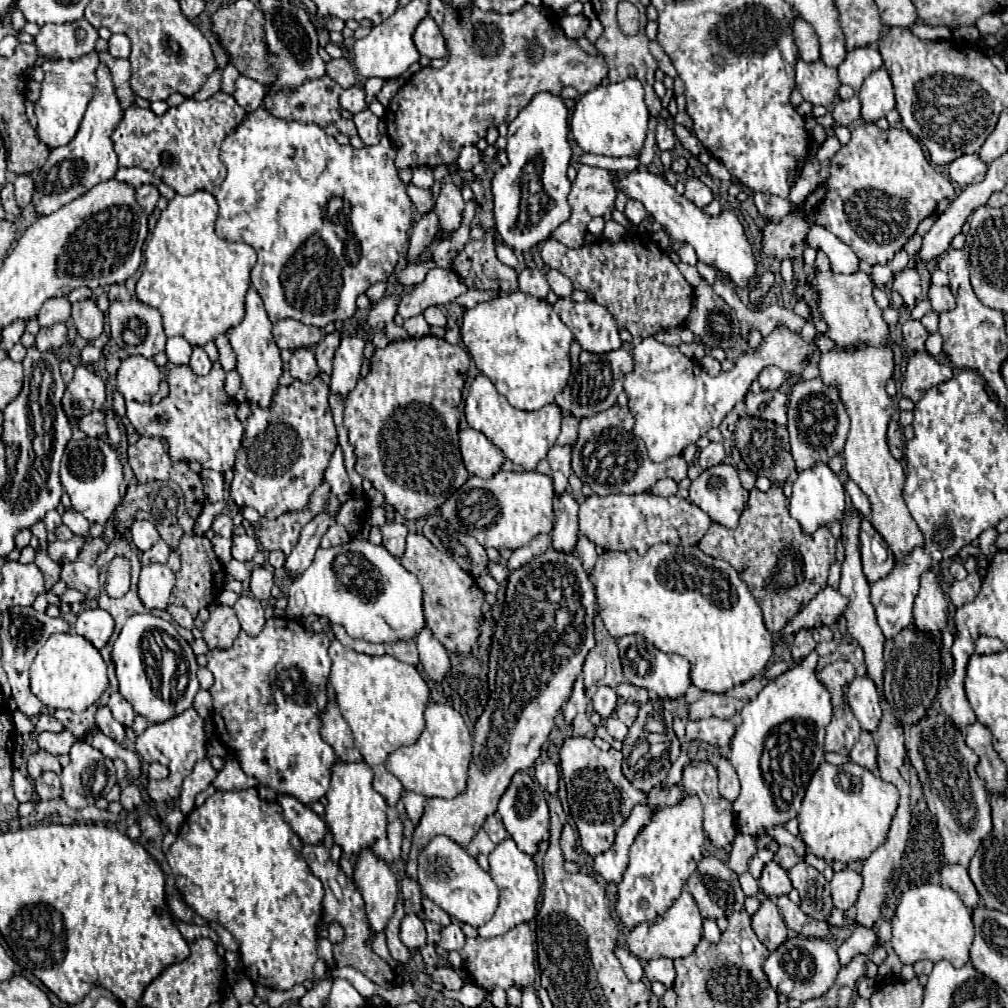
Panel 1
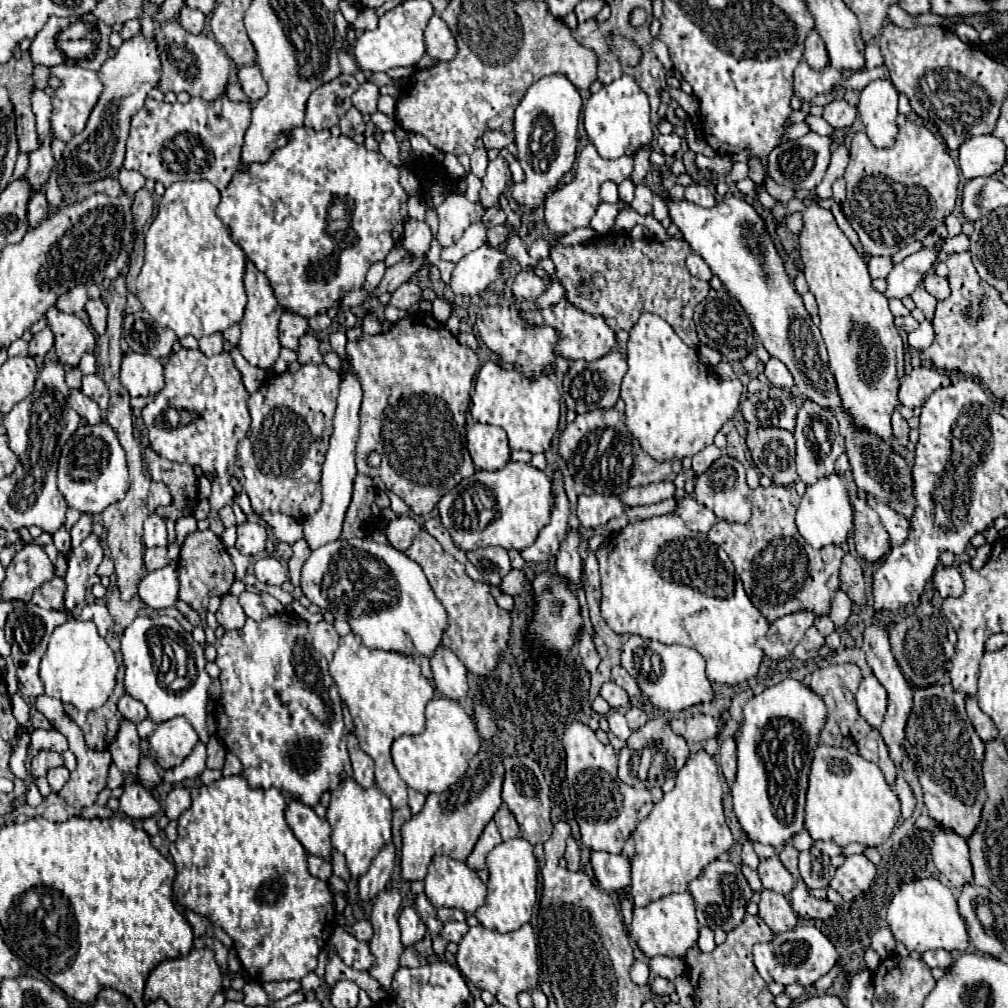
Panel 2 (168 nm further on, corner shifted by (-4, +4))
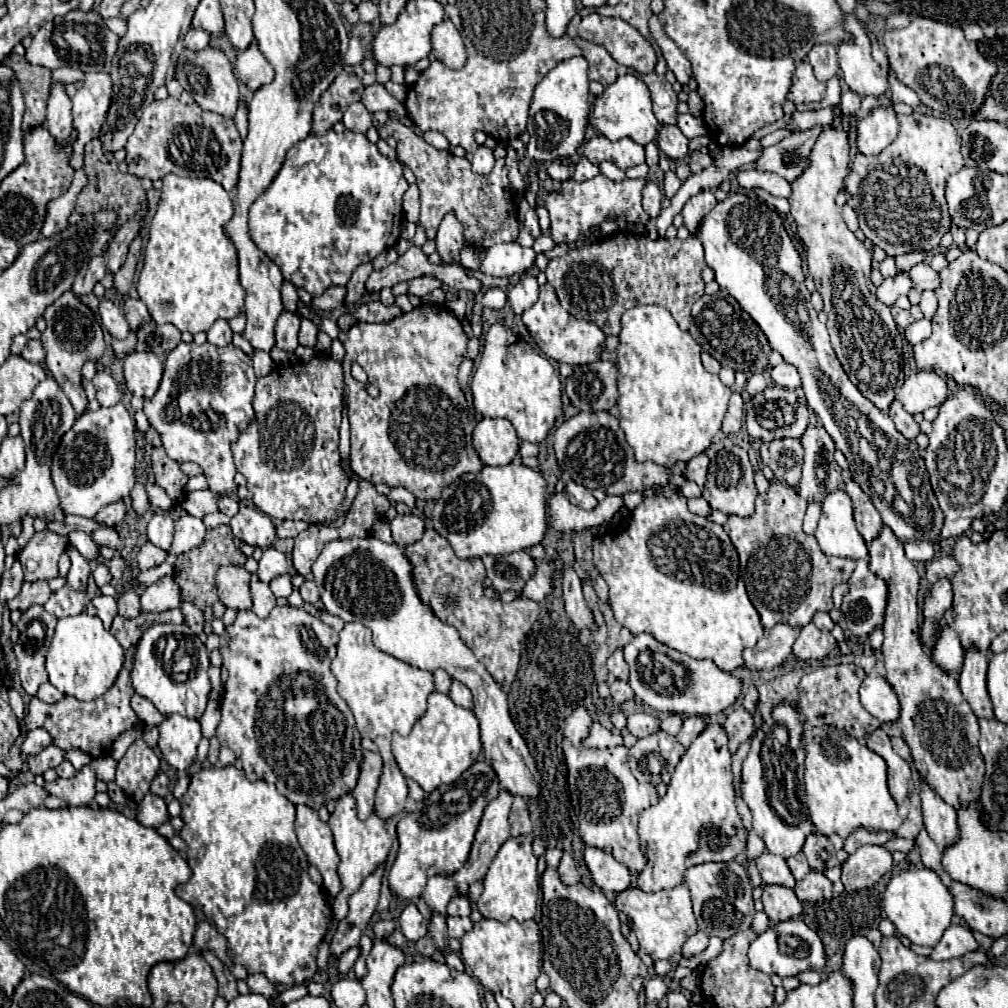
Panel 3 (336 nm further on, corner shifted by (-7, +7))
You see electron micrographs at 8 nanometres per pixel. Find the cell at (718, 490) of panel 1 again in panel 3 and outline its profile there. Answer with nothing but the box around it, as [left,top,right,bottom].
[702,447,758,517]

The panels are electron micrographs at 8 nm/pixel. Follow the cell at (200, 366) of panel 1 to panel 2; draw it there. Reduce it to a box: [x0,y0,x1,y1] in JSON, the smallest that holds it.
[199,332,223,356]

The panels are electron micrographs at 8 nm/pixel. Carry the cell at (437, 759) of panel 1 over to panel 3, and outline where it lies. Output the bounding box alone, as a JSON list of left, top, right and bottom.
[392,691,480,793]

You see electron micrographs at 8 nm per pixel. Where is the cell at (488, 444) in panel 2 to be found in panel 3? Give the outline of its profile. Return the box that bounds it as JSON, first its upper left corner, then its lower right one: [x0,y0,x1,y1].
[474,419,518,465]

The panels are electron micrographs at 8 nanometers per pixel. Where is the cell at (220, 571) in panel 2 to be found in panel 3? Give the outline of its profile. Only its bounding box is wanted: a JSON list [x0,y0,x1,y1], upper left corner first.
[174,525,246,635]

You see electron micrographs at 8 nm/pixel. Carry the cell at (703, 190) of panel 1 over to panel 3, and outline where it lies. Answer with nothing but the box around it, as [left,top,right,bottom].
[682,189,716,233]

